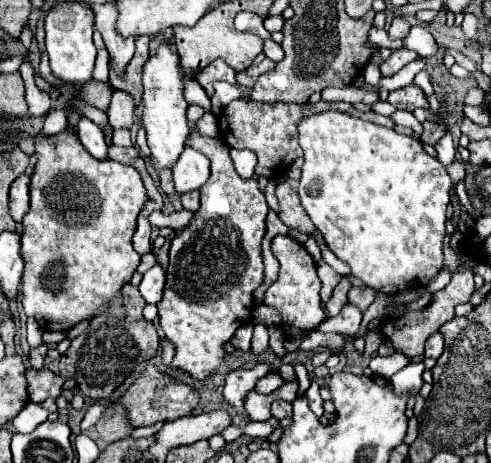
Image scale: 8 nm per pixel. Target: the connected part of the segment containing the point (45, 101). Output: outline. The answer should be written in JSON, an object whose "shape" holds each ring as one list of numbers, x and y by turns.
{"shape":[[24,62,20,66,20,74,22,74,22,80,24,80,24,86,26,86,26,104,28,104,28,110,32,116,46,116,52,108,52,100,46,92,40,90,36,86,34,81,34,68,30,66,30,62]]}

